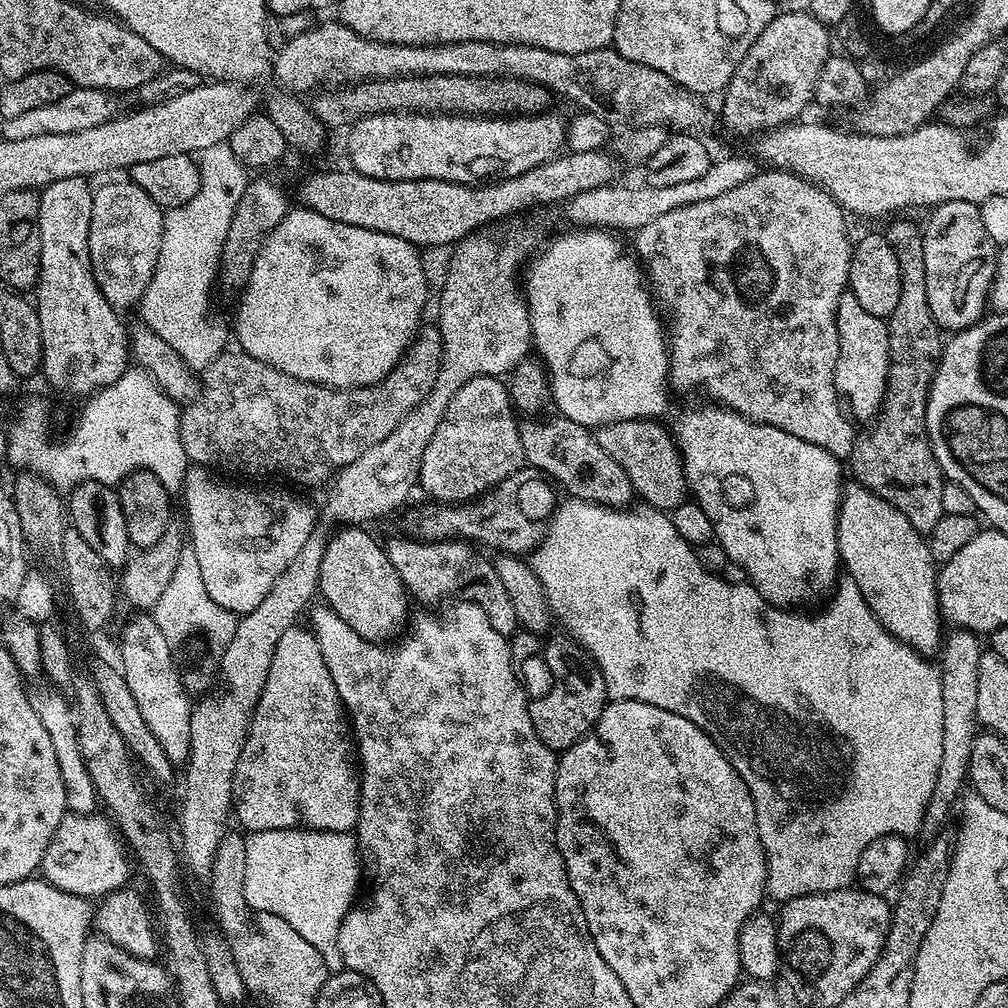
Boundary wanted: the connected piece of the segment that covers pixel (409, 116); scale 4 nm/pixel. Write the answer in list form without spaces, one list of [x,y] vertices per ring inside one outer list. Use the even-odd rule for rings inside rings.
[[[545,110],[535,116],[458,116],[426,112],[390,112],[351,125],[348,156],[357,172],[379,180],[450,180],[458,184],[495,182],[520,175],[551,160],[565,147],[566,120]]]

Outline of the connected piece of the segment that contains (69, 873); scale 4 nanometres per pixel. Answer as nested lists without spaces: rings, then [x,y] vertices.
[[[68,812],[62,818],[62,822],[58,822],[58,830],[54,830],[54,838],[50,838],[50,846],[46,846],[46,854],[39,867],[43,879],[53,884],[58,890],[85,898],[93,898],[92,896],[103,898],[108,893],[125,887],[129,883],[128,856],[124,853],[124,848],[120,845],[115,830],[112,829],[113,821],[110,822],[100,815],[83,816],[77,812]]]

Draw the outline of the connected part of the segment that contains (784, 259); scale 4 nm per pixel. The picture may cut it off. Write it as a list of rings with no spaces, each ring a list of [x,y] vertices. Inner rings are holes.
[[[760,170],[749,181],[735,186],[724,194],[719,194],[716,198],[700,201],[697,204],[682,205],[681,208],[672,209],[636,228],[635,255],[647,279],[654,285],[659,303],[661,300],[672,311],[668,349],[668,379],[671,387],[681,388],[684,392],[705,388],[709,398],[712,399],[709,401],[727,408],[729,412],[745,416],[755,424],[769,424],[778,430],[786,430],[786,434],[794,434],[794,438],[802,438],[802,442],[810,442],[814,446],[825,448],[834,457],[851,457],[854,443],[853,421],[842,403],[839,389],[836,388],[836,363],[838,362],[836,307],[838,298],[846,290],[848,263],[852,260],[854,247],[853,241],[851,239],[848,241],[848,224],[844,219],[846,219],[844,209],[826,188],[821,188],[819,184],[813,184],[811,180],[805,180],[804,177],[787,170]]]

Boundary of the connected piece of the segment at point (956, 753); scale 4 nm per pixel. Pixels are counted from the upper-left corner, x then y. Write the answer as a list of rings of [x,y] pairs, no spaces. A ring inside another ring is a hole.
[[[968,629],[949,631],[940,652],[940,669],[943,696],[943,752],[938,778],[930,802],[924,812],[920,836],[932,839],[947,820],[952,804],[961,795],[962,784],[967,781],[969,758],[973,742],[978,735],[978,669],[984,653],[981,637]],[[981,644],[981,646],[980,646]],[[960,792],[960,793],[959,793]]]

